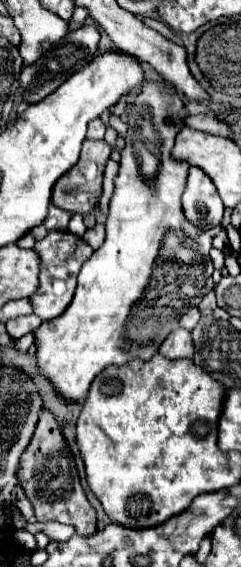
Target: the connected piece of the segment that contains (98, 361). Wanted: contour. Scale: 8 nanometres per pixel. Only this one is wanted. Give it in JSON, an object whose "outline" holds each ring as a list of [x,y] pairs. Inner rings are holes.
{"outline":[[[143,82],[143,88],[141,88],[141,92],[139,92],[139,96],[135,98],[135,102],[133,102],[133,108],[127,112],[127,136],[125,136],[125,140],[127,140],[127,144],[125,144],[125,148],[123,148],[123,152],[121,152],[121,160],[119,160],[119,172],[117,172],[117,176],[115,176],[115,188],[113,188],[113,196],[111,196],[111,202],[109,202],[109,216],[107,216],[107,224],[105,224],[105,228],[107,228],[107,236],[105,236],[105,244],[99,248],[99,250],[95,250],[93,254],[91,254],[91,258],[83,264],[83,268],[81,268],[81,272],[79,272],[79,284],[77,284],[77,292],[75,292],[75,298],[73,298],[73,302],[69,304],[69,308],[59,316],[59,318],[55,318],[55,320],[47,320],[47,322],[43,322],[41,326],[39,326],[39,330],[35,330],[35,342],[37,342],[37,358],[39,358],[39,368],[41,368],[41,372],[53,382],[53,386],[65,396],[65,398],[69,398],[69,400],[73,400],[73,402],[83,402],[85,400],[85,396],[87,396],[87,392],[89,392],[89,386],[91,386],[91,382],[93,382],[93,378],[101,372],[101,370],[105,370],[107,366],[111,366],[111,364],[127,364],[131,358],[151,358],[157,350],[159,350],[159,346],[161,346],[161,342],[169,336],[169,332],[171,330],[175,330],[175,326],[179,324],[179,318],[191,308],[191,306],[195,306],[197,302],[199,302],[199,298],[203,296],[203,290],[207,290],[207,292],[211,292],[213,288],[215,288],[215,282],[213,282],[213,278],[211,278],[211,274],[213,274],[213,264],[211,264],[211,258],[209,258],[209,250],[211,250],[211,240],[215,238],[215,230],[199,230],[195,224],[191,224],[191,222],[187,222],[187,218],[185,218],[185,214],[183,214],[183,208],[181,208],[181,194],[183,194],[183,188],[185,188],[185,184],[187,184],[187,172],[189,172],[189,166],[187,166],[187,162],[179,162],[177,158],[171,158],[171,150],[173,150],[173,146],[175,146],[175,136],[179,134],[179,130],[185,126],[185,118],[189,116],[187,114],[187,110],[185,110],[185,102],[181,100],[181,94],[173,88],[173,86],[169,86],[169,84],[165,84],[165,82]],[[147,154],[153,154],[157,160],[157,164],[155,166],[159,166],[157,168],[157,174],[153,176],[153,180],[145,180],[145,176],[143,176],[143,172],[141,172],[141,166],[143,166],[143,160],[145,160],[145,156]]]}

